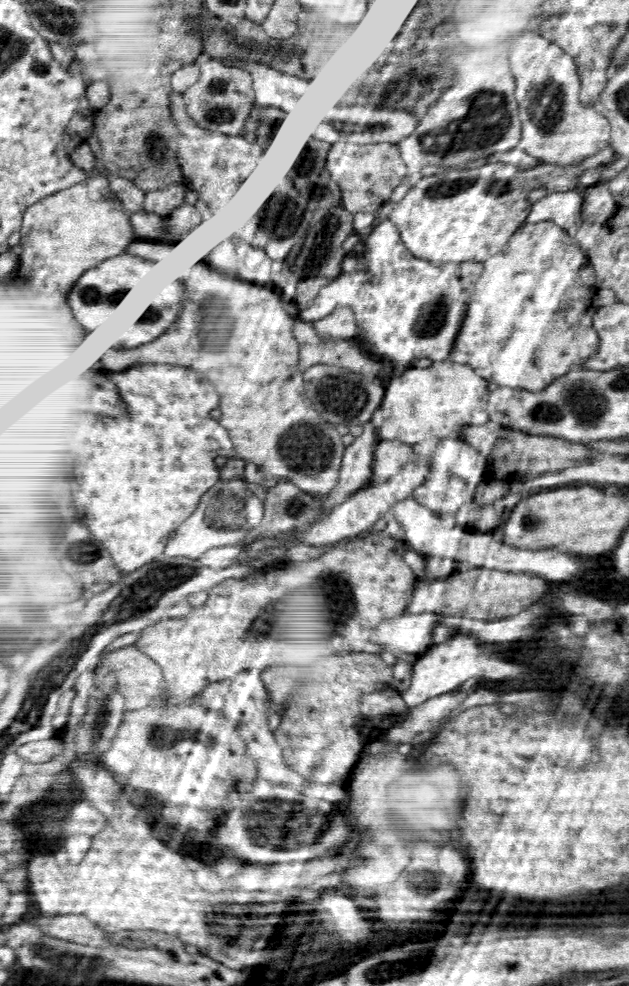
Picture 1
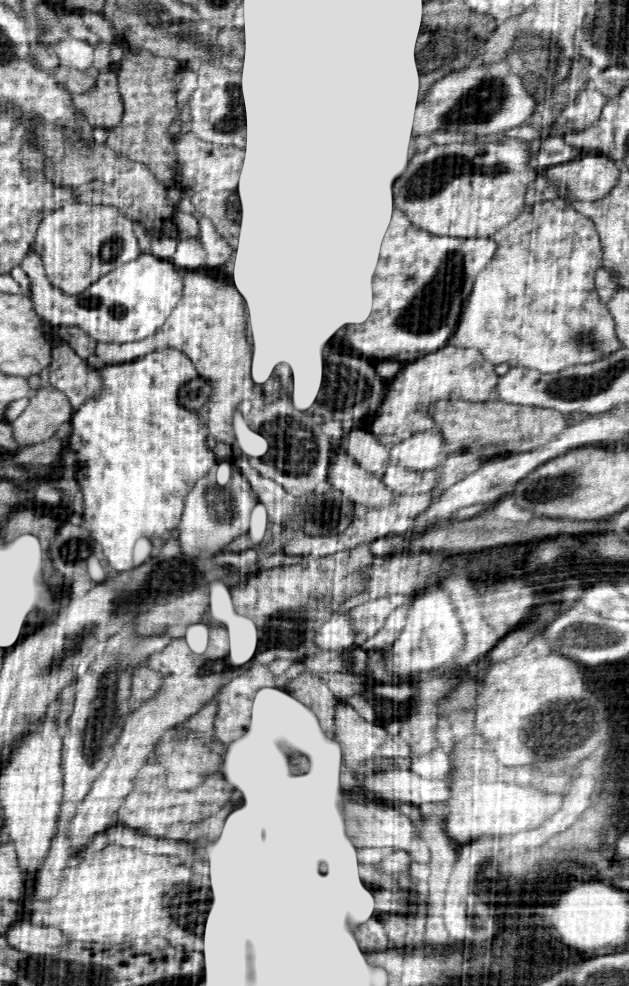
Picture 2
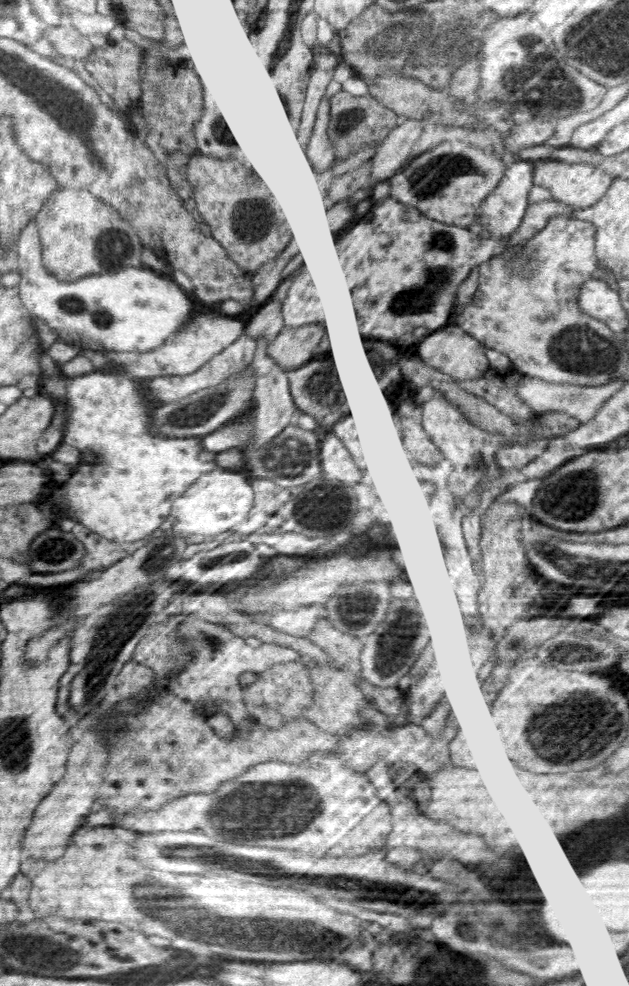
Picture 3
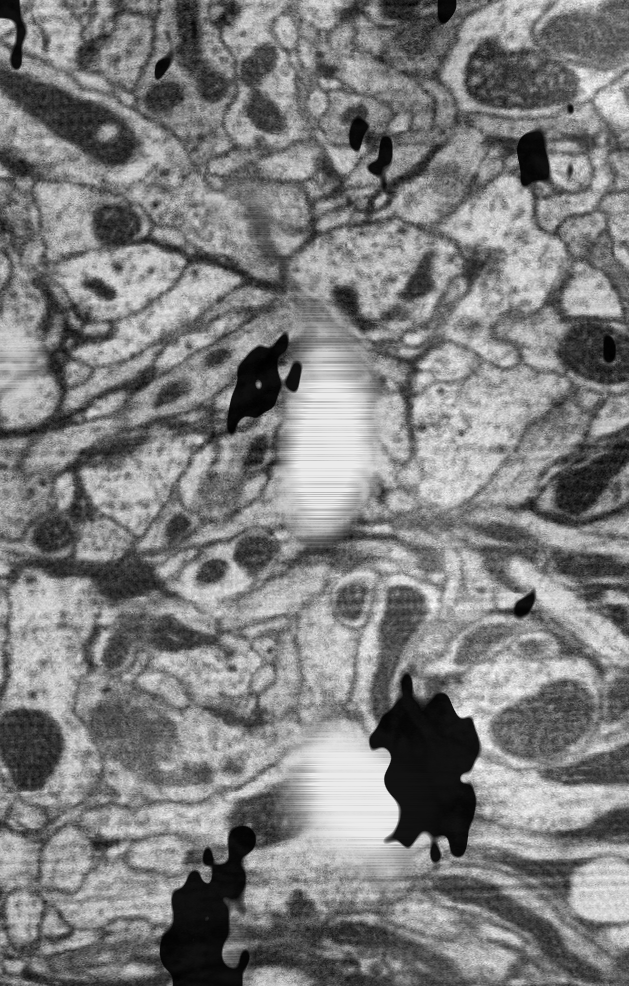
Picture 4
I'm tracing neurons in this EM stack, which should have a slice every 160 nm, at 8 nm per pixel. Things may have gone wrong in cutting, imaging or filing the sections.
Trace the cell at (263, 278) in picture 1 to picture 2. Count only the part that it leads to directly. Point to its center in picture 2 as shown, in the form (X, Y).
(217, 251)

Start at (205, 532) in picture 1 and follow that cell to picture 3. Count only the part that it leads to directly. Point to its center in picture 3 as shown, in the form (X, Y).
(219, 502)

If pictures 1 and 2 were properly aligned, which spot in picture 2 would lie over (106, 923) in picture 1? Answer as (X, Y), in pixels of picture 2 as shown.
(101, 939)

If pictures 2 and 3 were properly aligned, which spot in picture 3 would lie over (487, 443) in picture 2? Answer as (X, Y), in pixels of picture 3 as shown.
(494, 442)

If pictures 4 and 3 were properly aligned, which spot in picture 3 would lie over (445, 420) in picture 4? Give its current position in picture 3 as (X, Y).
(453, 406)

